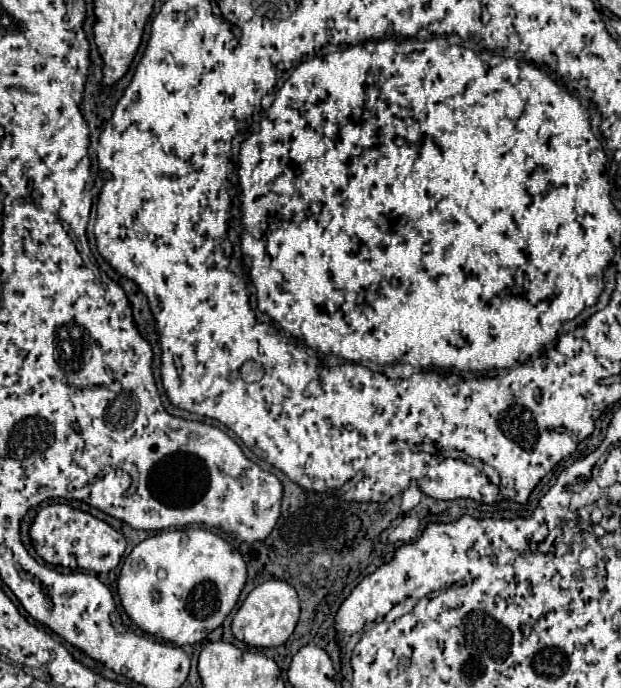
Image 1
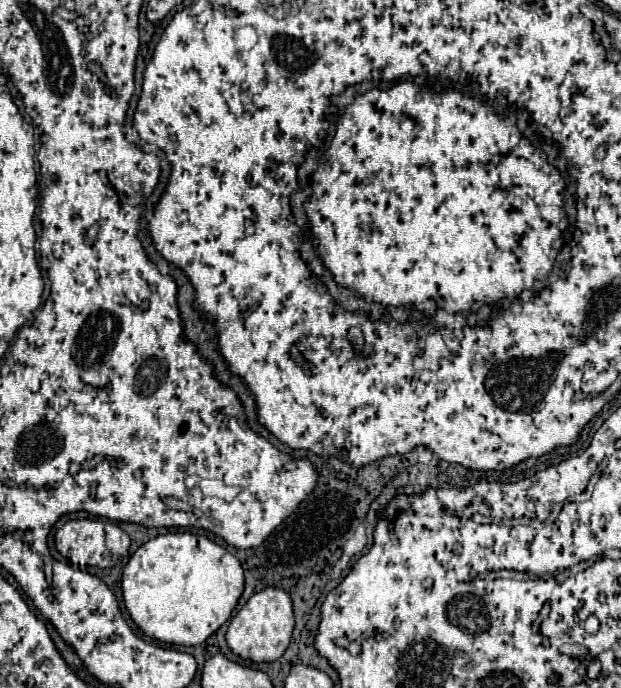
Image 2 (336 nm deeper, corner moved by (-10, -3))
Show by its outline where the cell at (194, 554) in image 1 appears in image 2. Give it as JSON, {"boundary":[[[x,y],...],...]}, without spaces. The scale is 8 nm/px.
{"boundary":[[[192,532],[162,534],[142,544],[122,570],[124,604],[134,624],[152,640],[196,646],[230,616],[244,590],[244,570],[236,556]]]}

